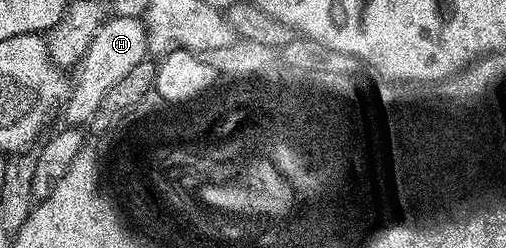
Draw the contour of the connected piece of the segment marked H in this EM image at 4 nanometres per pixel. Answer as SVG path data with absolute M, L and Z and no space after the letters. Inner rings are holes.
M138 16L126 18L107 17L105 24L92 36L92 44L88 44L88 52L76 67L78 75L72 78L72 87L64 103L66 118L71 127L82 128L93 123L96 112L100 108L100 100L104 100L104 92L121 80L136 64L147 61L148 39L143 19Z

